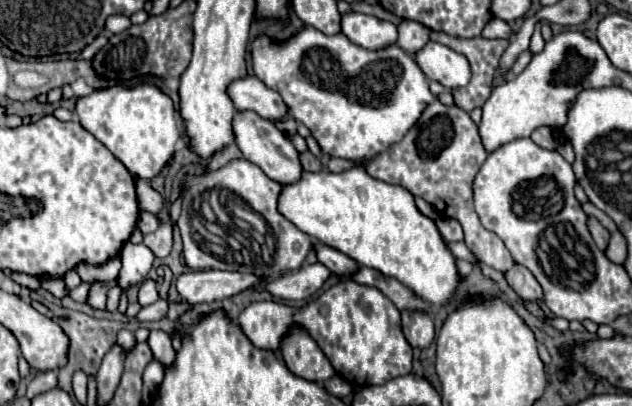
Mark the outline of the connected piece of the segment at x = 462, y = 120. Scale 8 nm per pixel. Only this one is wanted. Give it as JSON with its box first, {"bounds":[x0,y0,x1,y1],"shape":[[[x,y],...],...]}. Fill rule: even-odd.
{"bounds":[351,100,515,274],"shape":[[[435,100],[425,108],[419,122],[407,132],[401,142],[389,146],[385,154],[377,154],[377,158],[371,158],[369,162],[351,162],[351,166],[363,166],[369,176],[407,188],[413,196],[421,196],[445,216],[455,218],[463,226],[467,248],[483,264],[505,274],[505,270],[511,270],[515,262],[501,238],[483,228],[473,208],[473,180],[485,158],[487,152],[483,148],[477,124],[471,120],[471,116],[457,106],[445,106]]]}

